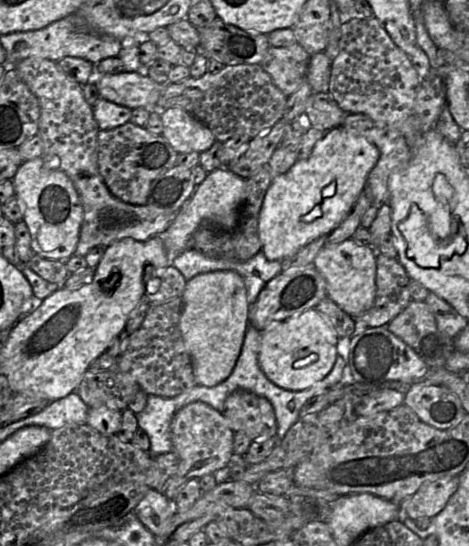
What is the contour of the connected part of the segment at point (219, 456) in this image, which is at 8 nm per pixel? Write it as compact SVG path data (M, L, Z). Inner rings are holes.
M192 402L177 411L171 423L171 440L172 451L178 454L180 464L177 472L165 484L163 494L173 501L191 478L223 473L234 455L233 438L234 432L223 413L204 402Z

